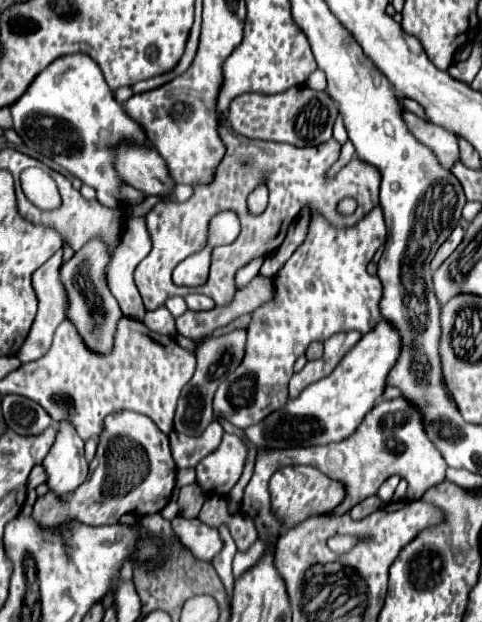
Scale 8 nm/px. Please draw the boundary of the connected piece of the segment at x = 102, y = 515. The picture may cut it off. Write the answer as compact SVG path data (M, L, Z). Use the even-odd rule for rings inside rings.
M117 412L105 418L97 456L89 464L87 480L65 496L49 490L45 496L37 498L33 518L41 526L49 526L53 530L73 518L89 526L101 526L115 524L129 512L137 516L155 514L167 506L175 486L175 474L177 466L171 456L167 434L163 434L151 418L139 412Z

